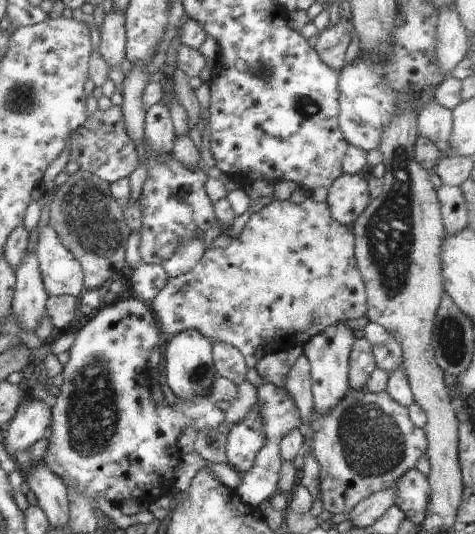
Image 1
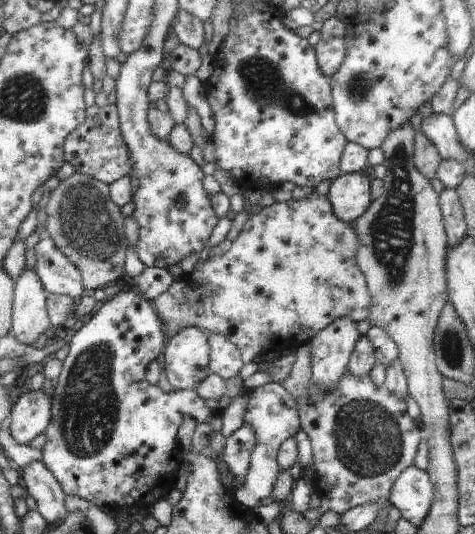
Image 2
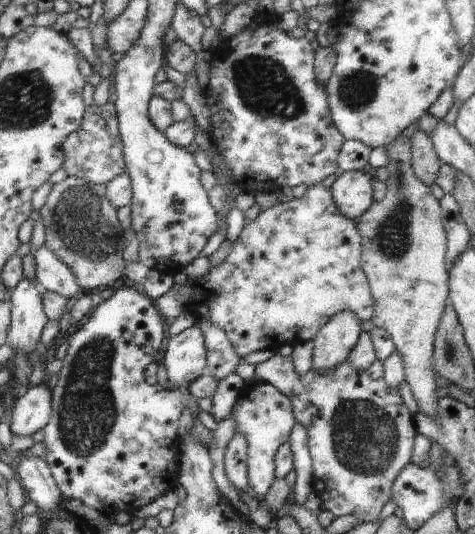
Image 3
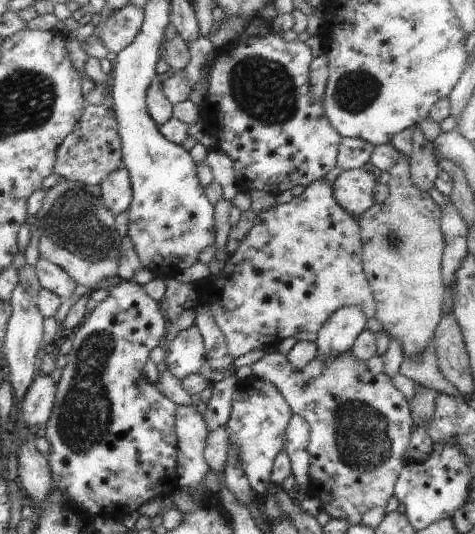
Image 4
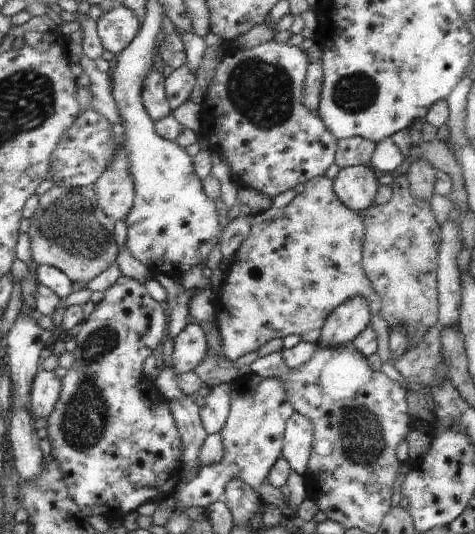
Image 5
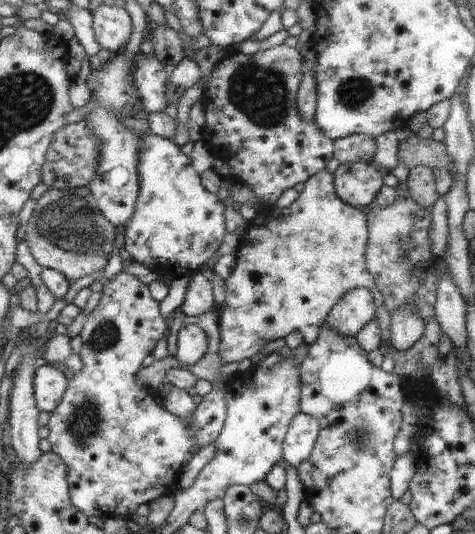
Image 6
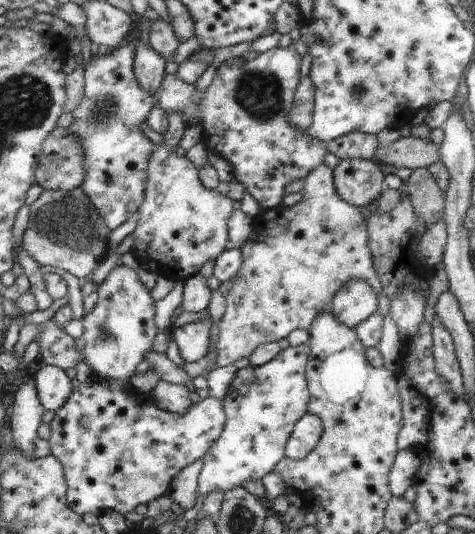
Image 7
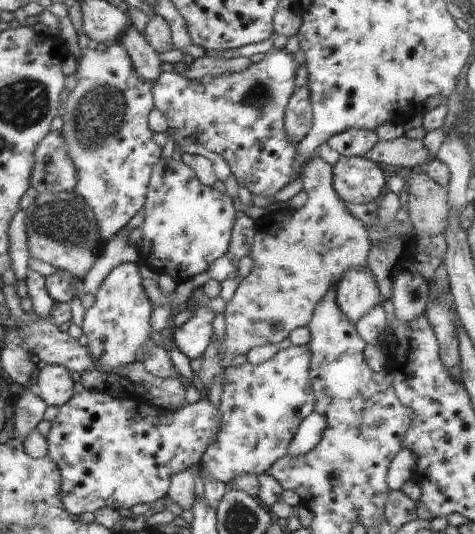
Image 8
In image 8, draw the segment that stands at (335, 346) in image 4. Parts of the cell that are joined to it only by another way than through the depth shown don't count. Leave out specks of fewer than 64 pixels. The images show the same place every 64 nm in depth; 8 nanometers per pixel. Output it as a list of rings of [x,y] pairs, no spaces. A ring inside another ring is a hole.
[[[365,266],[361,270],[351,268],[345,272],[336,290],[337,306],[353,324],[357,324],[382,301],[377,278],[371,270],[365,270]]]

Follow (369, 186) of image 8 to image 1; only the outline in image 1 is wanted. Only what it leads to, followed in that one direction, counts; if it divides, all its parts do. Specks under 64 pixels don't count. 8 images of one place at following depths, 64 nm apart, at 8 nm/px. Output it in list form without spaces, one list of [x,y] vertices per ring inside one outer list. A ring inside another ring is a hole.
[[[358,174],[340,176],[327,194],[327,202],[335,220],[349,227],[367,210],[371,199],[368,181]]]

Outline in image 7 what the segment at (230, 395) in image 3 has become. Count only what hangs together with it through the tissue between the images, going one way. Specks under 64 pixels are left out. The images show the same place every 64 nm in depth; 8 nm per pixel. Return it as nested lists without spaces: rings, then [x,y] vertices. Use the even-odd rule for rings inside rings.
[[[117,266],[109,272],[98,288],[98,300],[94,309],[83,316],[85,346],[82,350],[85,363],[91,368],[95,380],[73,389],[50,425],[51,455],[61,460],[68,482],[68,501],[77,514],[94,514],[115,510],[125,516],[141,504],[165,496],[171,490],[171,482],[177,474],[203,459],[209,448],[220,439],[226,421],[223,400],[207,396],[191,404],[185,412],[169,412],[153,402],[149,394],[136,393],[129,385],[137,366],[146,359],[157,334],[161,332],[155,322],[155,302],[152,293],[141,282],[136,269]]]

